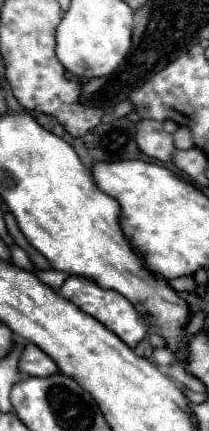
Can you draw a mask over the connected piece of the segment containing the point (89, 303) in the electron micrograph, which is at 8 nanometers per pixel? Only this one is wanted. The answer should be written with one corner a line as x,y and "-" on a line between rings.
72,275
72,277
68,277
64,281
64,285
60,287
58,293
60,293
60,297
76,303
76,307
80,311
84,311
84,313
92,315
94,319
98,319
106,329
110,329
114,335
118,335
130,349
134,349
144,339
144,335
150,331
150,327
144,321
144,317
136,311
136,307
124,295
120,295
114,289
104,289
92,279
84,279
84,277

